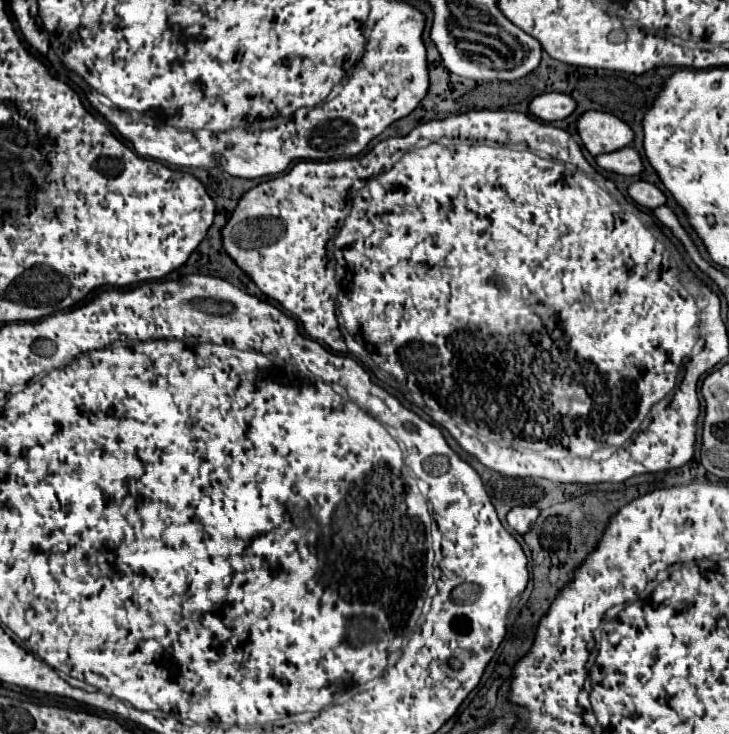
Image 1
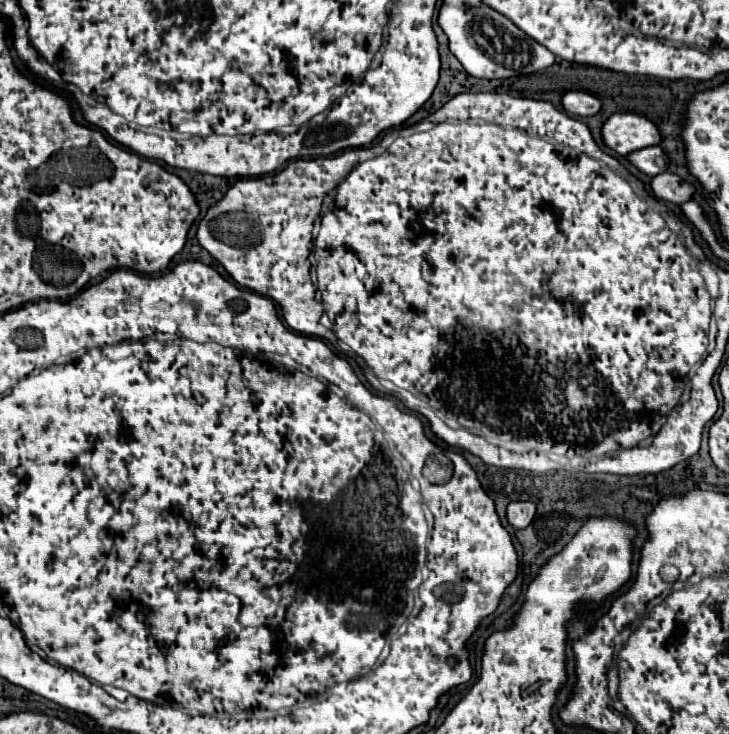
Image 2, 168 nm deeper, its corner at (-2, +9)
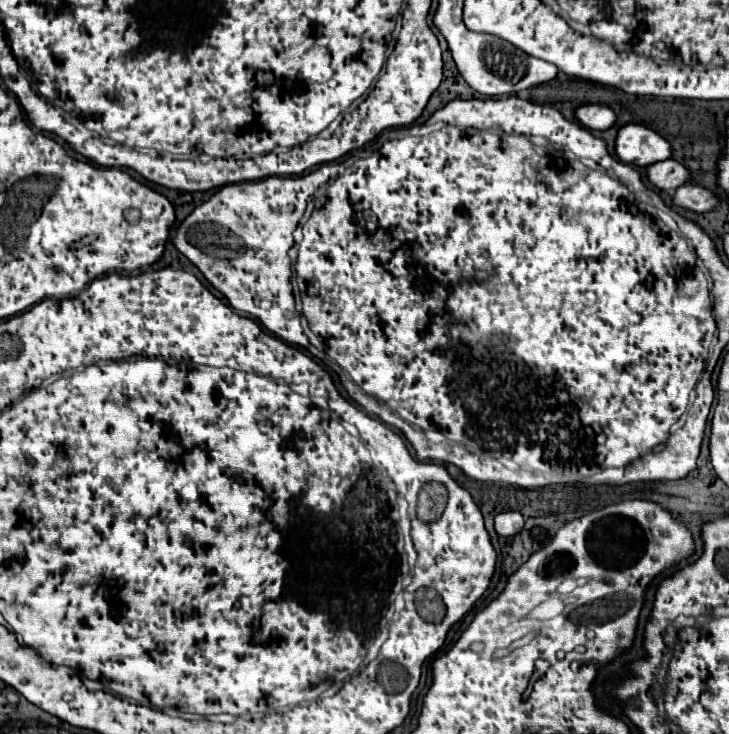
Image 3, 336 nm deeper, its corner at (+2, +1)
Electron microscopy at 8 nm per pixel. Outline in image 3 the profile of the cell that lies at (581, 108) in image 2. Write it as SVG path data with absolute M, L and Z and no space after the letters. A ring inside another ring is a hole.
M585 104L577 108L575 114L579 122L589 130L609 130L617 122L615 112L605 104Z

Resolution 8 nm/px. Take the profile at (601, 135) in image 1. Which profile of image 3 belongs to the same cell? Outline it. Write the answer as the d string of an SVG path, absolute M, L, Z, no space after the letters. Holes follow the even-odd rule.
M643 124L621 126L615 144L619 160L637 168L647 168L655 162L671 158L669 142Z

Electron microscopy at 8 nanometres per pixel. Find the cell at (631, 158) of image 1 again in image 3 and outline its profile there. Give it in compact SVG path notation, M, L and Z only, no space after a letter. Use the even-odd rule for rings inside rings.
M665 160L649 166L647 176L649 176L649 182L655 184L659 190L677 190L679 186L691 180L689 170L685 170L685 166L681 166L675 160Z

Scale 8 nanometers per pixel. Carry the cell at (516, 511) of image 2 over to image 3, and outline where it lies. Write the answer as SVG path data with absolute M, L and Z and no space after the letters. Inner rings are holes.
M501 512L495 516L495 532L499 536L515 536L521 532L525 520L519 512Z

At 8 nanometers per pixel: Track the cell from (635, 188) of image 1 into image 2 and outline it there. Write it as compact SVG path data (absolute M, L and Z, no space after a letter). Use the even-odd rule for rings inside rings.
M661 172L661 174L653 176L651 190L653 190L655 198L673 202L673 204L683 204L683 202L691 200L691 196L695 194L695 188L691 184L683 182L679 176L675 176L671 172Z

